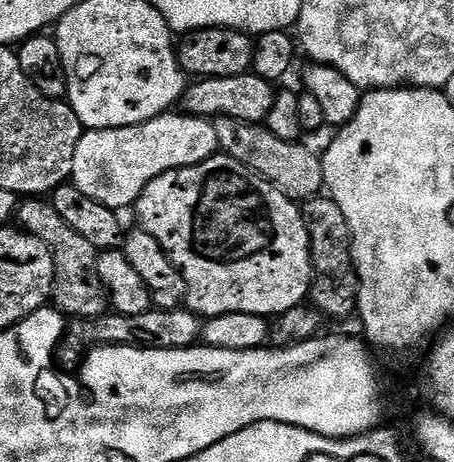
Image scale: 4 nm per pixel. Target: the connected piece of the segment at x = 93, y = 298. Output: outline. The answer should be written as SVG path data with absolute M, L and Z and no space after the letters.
M26 199L20 205L19 212L29 216L25 224L23 223L24 231L39 238L49 247L53 255L57 273L53 279L52 307L66 317L77 320L93 320L96 316L104 316L107 311L107 297L99 278L97 265L99 249L91 246L91 242L87 242L83 234L71 230L71 226L67 226L67 222L59 218L59 210L55 210L48 199Z

